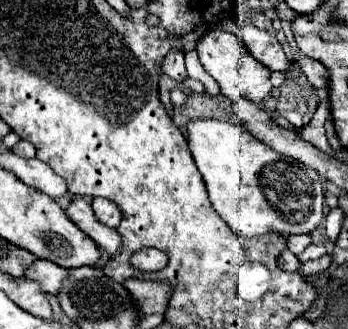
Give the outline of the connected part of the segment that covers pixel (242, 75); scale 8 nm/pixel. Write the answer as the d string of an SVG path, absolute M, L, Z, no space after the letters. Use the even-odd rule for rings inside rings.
M212 28L200 40L198 56L200 56L200 64L204 66L204 70L218 82L222 94L230 100L238 100L238 96L240 96L240 98L246 98L260 106L272 90L270 70L264 68L258 60L252 60L252 54L248 52L248 48L244 48L244 42L238 36L224 32L222 28Z

